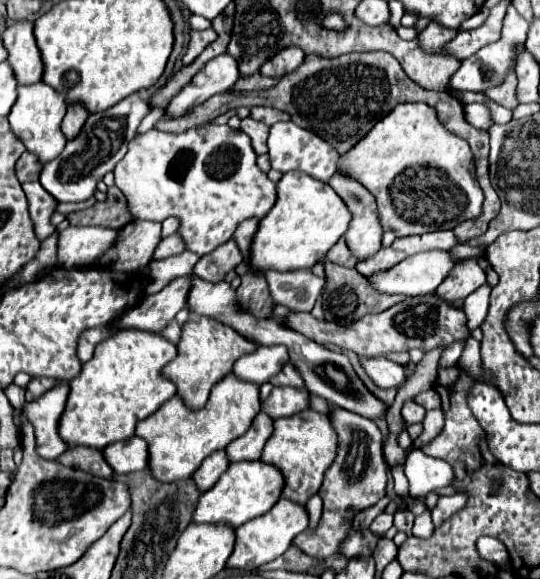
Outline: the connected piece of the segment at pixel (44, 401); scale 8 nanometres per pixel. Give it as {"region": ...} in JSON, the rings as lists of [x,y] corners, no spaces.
{"region":[[[59,384],[43,392],[39,398],[25,402],[21,414],[27,416],[29,424],[35,428],[35,448],[45,460],[55,460],[67,450],[67,444],[57,434],[57,422],[65,408],[69,394],[67,384]]]}

